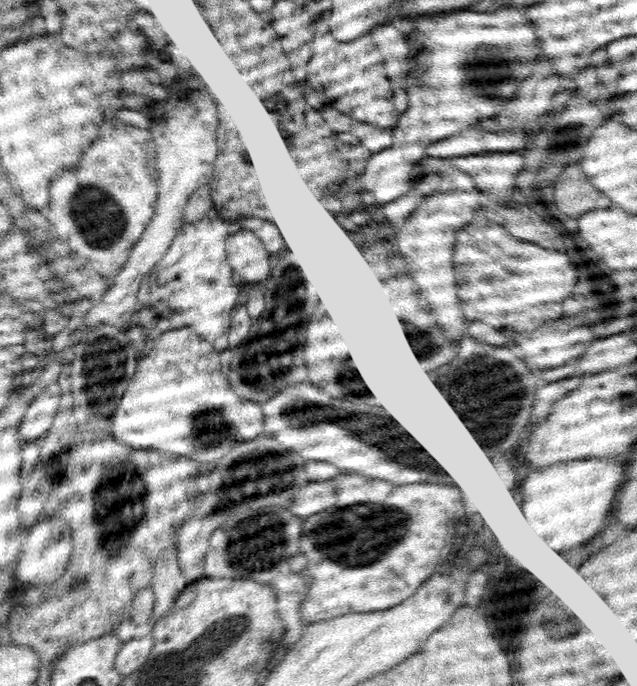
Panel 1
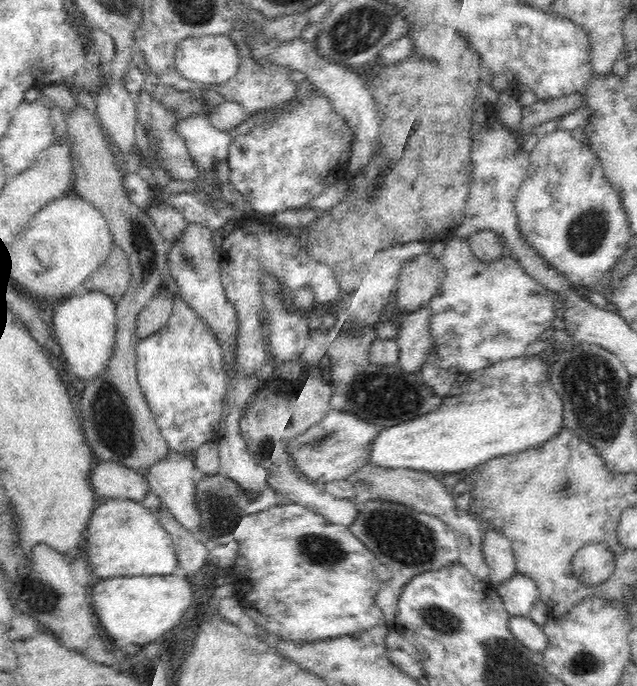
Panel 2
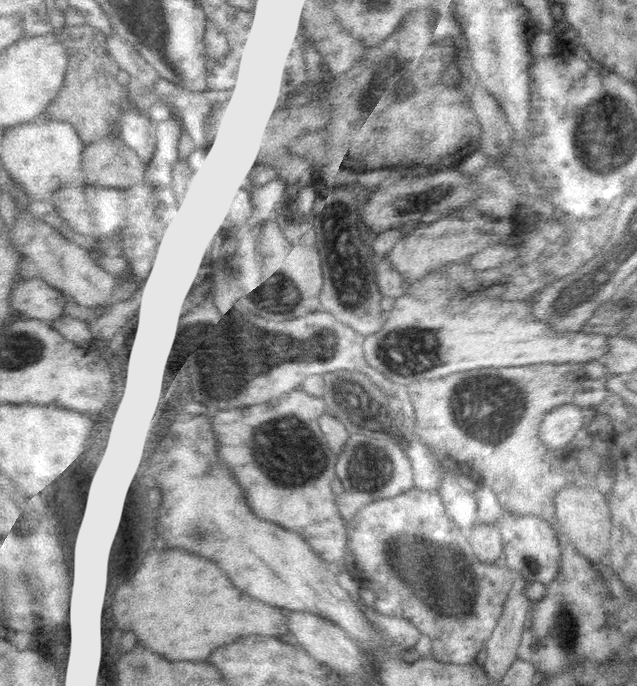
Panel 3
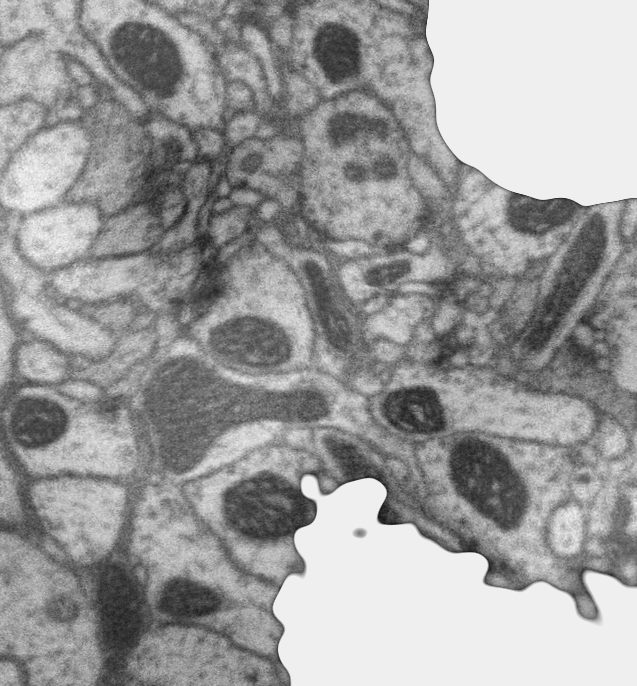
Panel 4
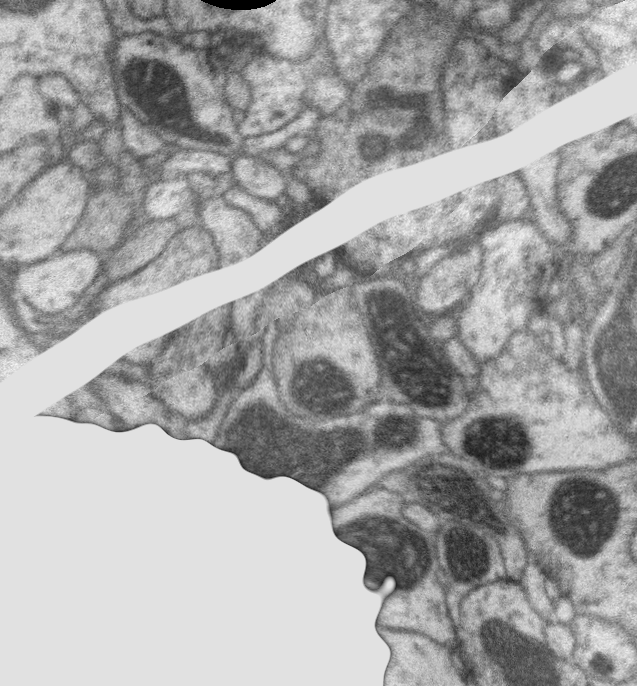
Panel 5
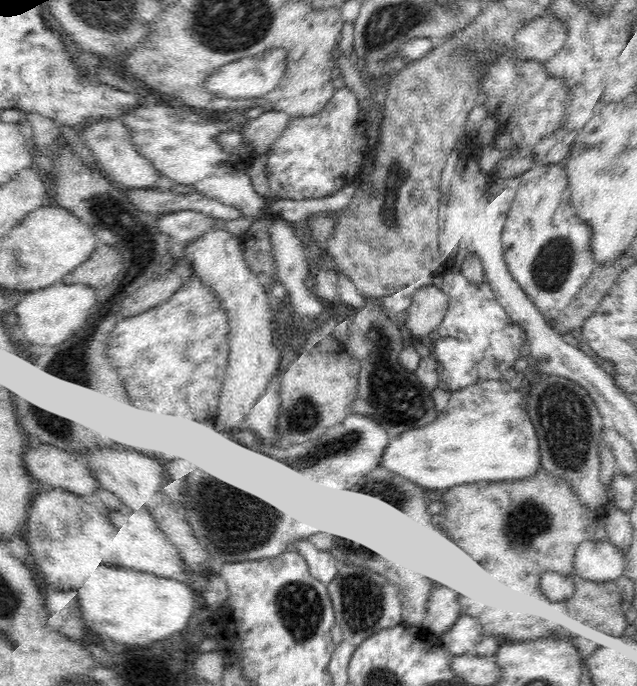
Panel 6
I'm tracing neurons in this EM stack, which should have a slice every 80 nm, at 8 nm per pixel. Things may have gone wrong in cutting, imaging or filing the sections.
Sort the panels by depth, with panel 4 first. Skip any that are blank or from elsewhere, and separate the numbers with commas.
4, 3, 5, 1, 6, 2

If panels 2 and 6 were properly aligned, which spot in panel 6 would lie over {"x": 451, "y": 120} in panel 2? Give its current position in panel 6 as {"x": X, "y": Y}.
{"x": 430, "y": 172}

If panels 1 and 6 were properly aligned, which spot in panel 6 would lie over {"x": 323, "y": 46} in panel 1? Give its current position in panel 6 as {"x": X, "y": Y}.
{"x": 342, "y": 111}

